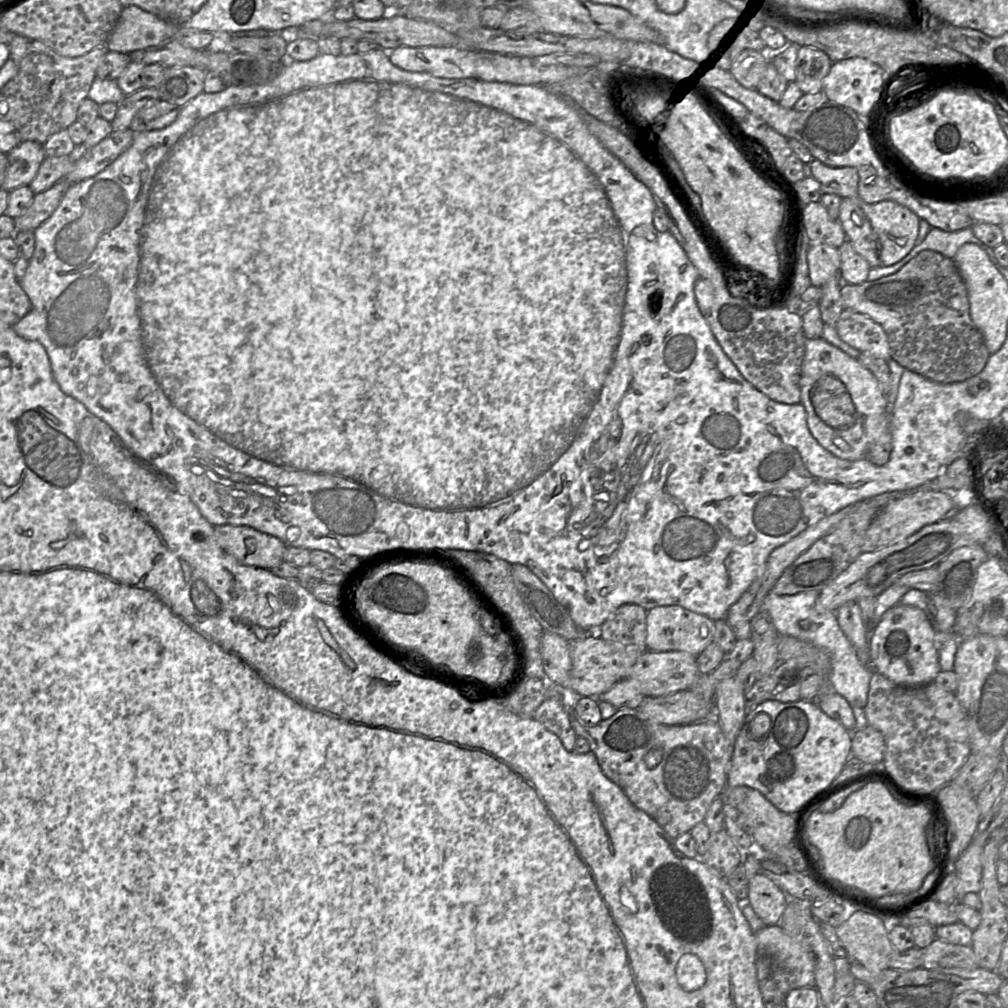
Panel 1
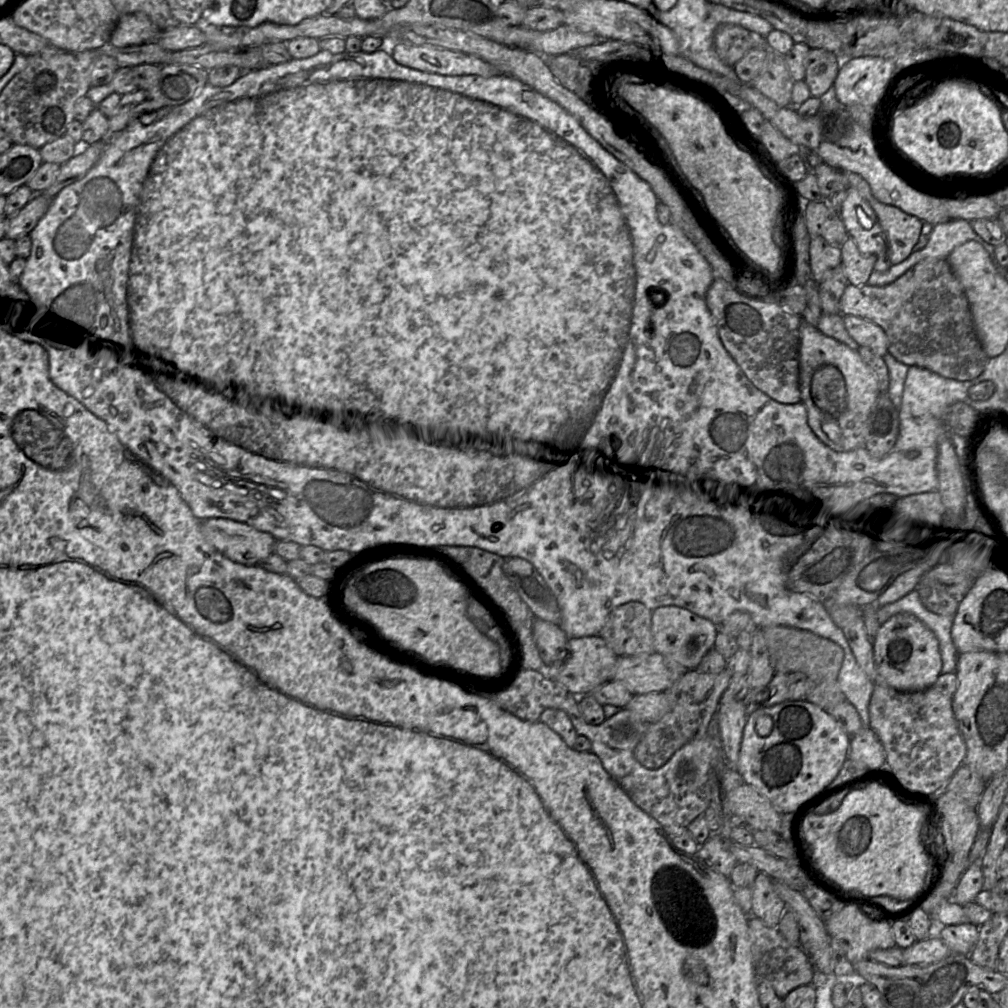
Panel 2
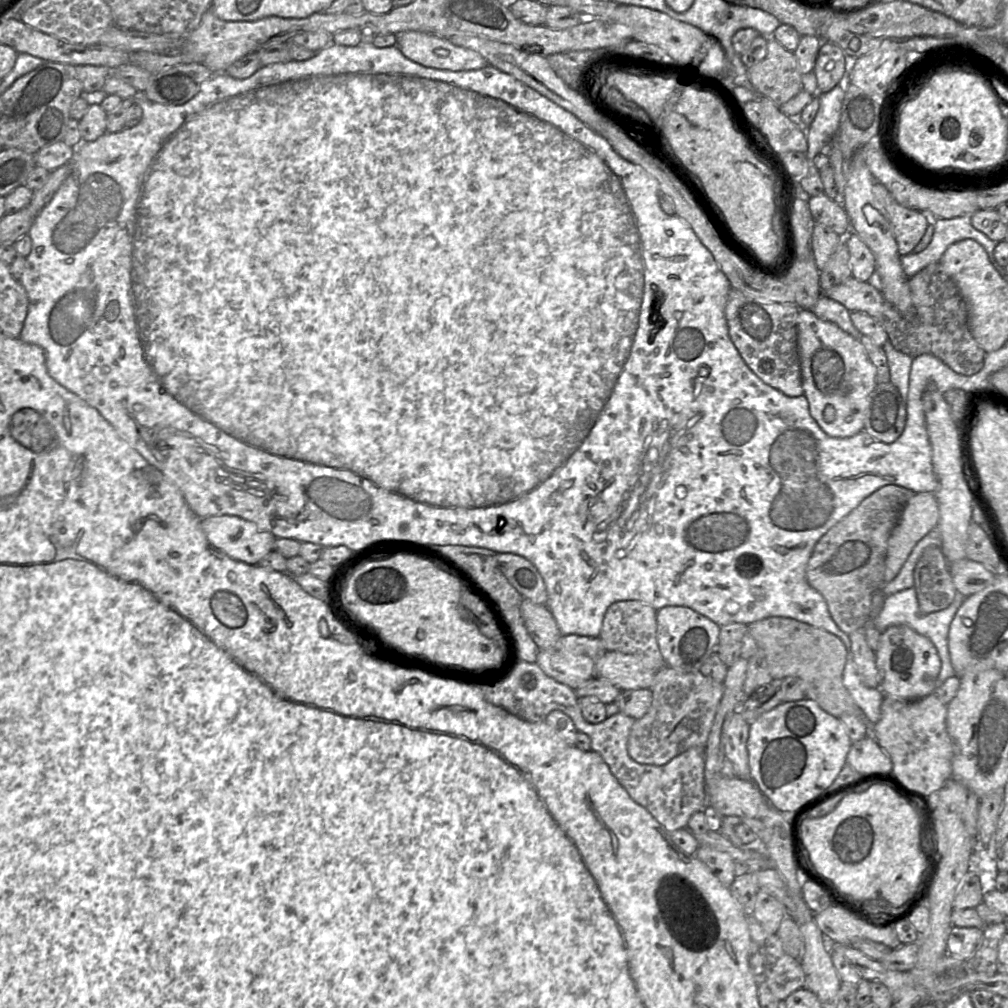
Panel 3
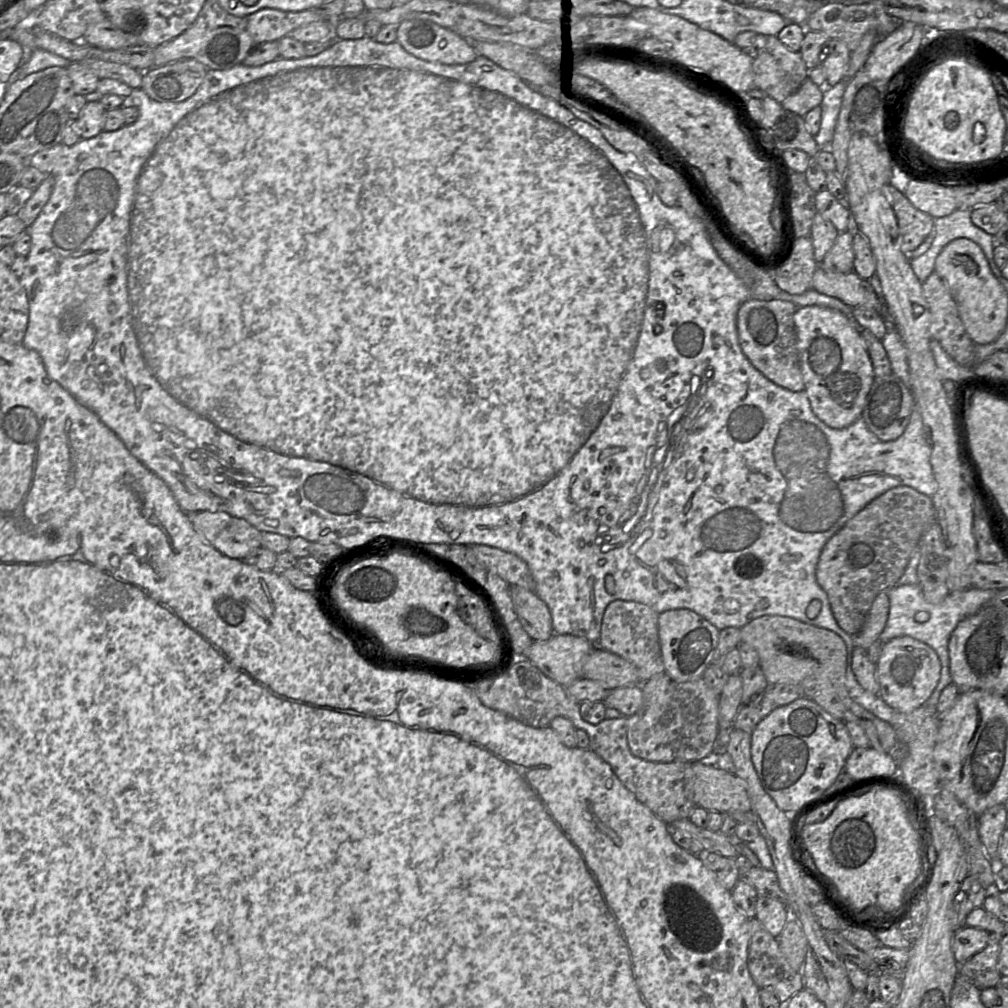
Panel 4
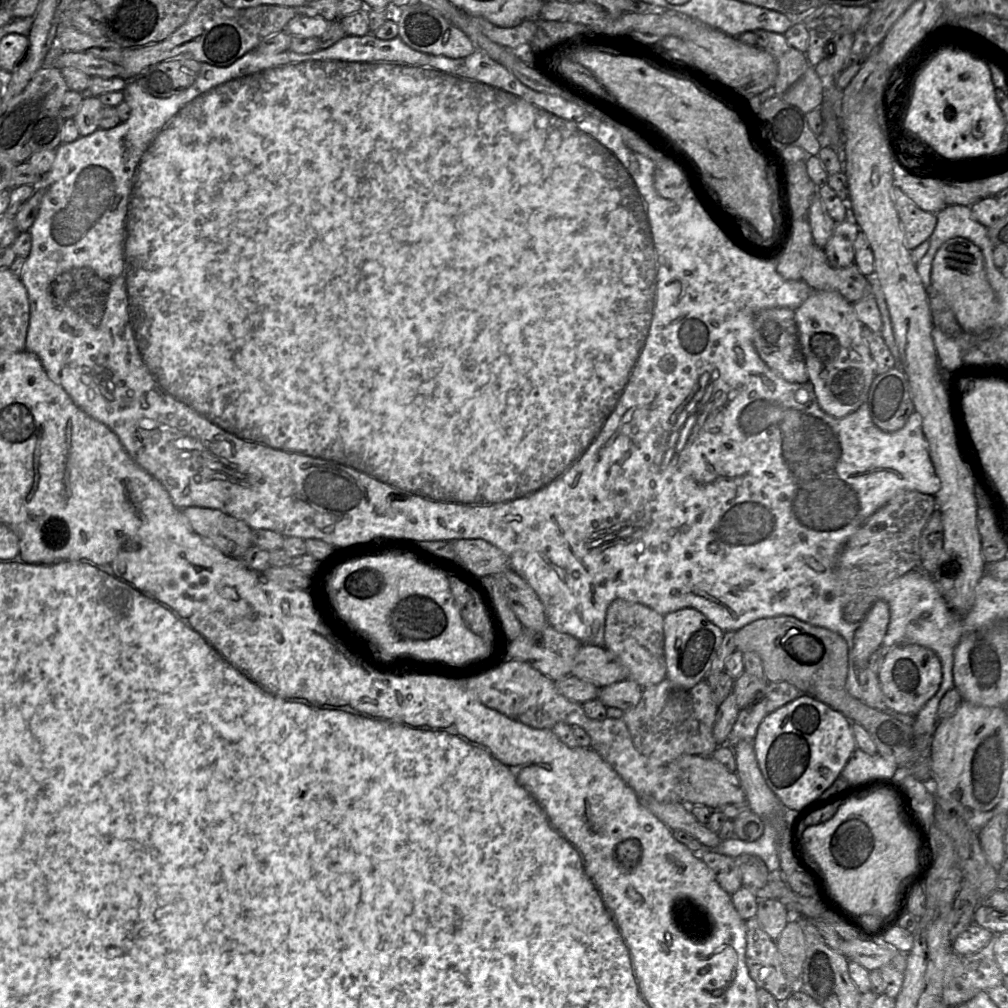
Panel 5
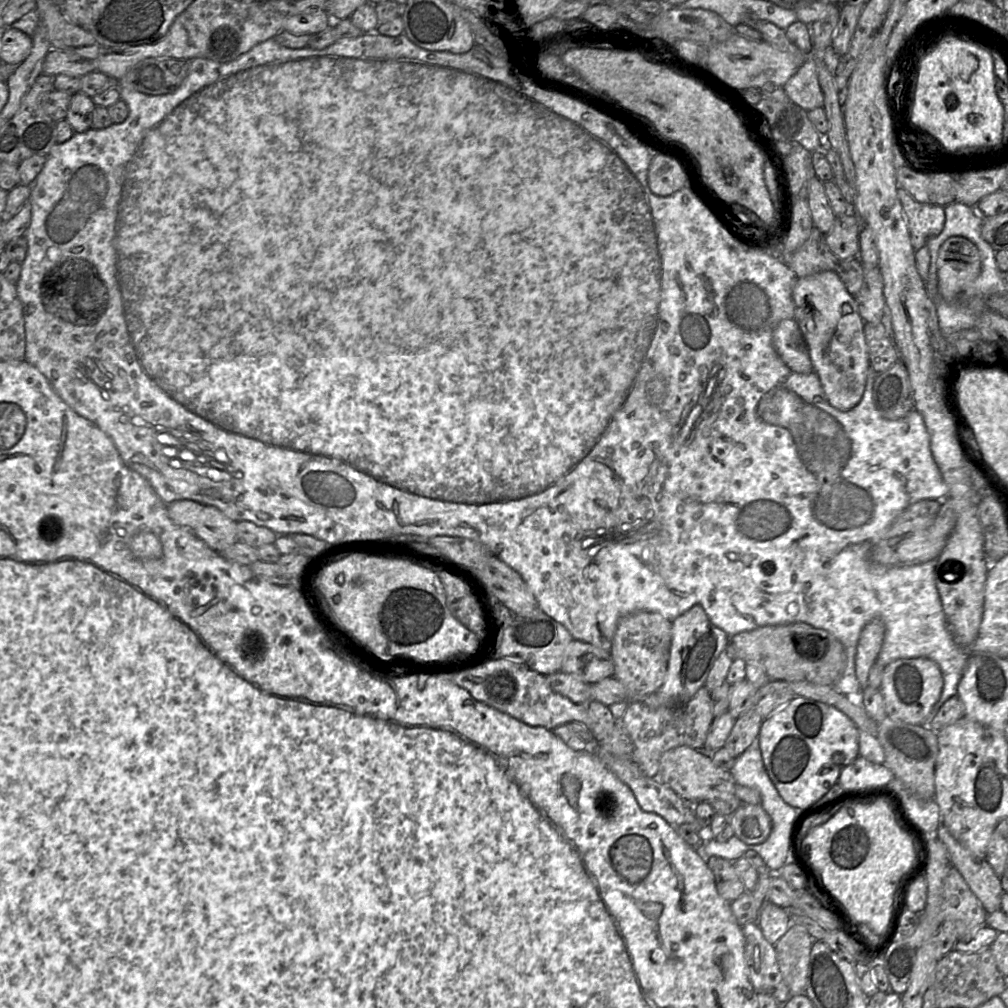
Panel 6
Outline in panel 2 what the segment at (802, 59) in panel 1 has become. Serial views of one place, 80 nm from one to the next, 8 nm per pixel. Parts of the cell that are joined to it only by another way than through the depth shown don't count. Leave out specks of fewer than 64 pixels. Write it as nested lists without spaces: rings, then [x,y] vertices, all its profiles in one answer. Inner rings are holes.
[[[810,49],[804,59],[805,76],[812,97],[821,97],[834,84],[842,60],[824,49]]]

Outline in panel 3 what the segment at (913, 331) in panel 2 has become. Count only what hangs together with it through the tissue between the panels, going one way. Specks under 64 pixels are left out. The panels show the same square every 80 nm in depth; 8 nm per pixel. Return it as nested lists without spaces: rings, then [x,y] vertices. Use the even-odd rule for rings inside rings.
[[[940,263],[926,266],[910,277],[908,284],[915,309],[913,320],[906,320],[883,294],[868,282],[860,282],[853,277],[822,291],[822,295],[843,305],[850,312],[864,312],[874,318],[884,328],[888,341],[896,350],[913,358],[931,354],[958,374],[972,376],[978,373],[984,365],[986,352],[973,338],[965,302],[956,284],[944,272]]]

